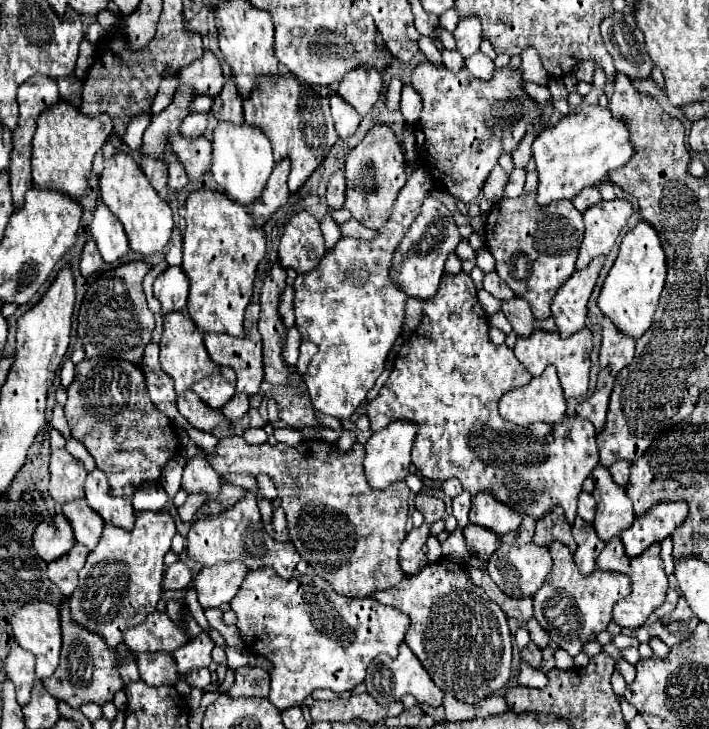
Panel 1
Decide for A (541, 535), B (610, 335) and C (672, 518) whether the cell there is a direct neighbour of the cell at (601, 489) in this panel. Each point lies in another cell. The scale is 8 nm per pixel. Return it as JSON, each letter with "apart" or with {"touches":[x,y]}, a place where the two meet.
{"A":"apart","B":"apart","C":{"touches":[627,526]}}

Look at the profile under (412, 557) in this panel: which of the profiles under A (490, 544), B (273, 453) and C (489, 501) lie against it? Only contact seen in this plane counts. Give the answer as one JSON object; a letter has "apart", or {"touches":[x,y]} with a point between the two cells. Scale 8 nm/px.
{"A":"apart","B":{"touches":[398,556]},"C":"apart"}

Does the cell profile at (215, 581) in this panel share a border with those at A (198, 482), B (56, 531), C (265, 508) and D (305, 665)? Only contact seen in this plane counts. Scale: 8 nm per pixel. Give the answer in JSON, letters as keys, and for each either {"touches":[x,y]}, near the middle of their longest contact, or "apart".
{"A":"apart","B":"apart","C":"apart","D":{"touches":[238,588]}}

